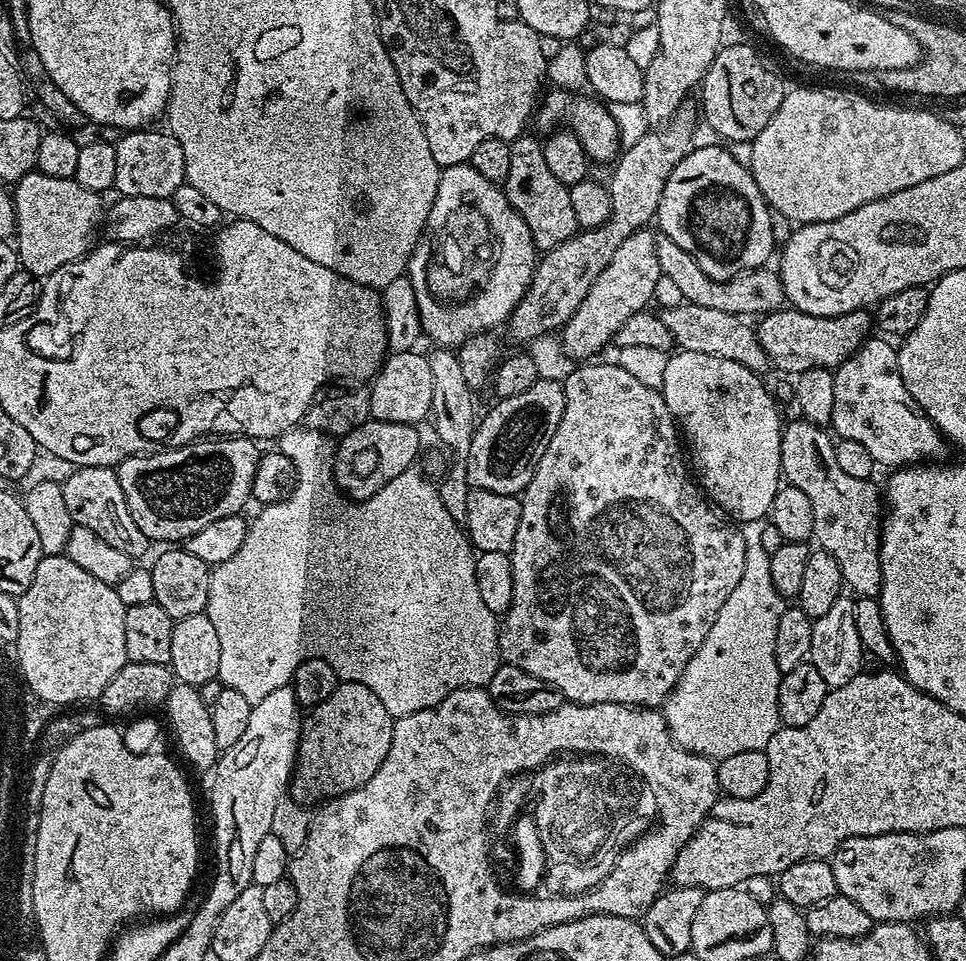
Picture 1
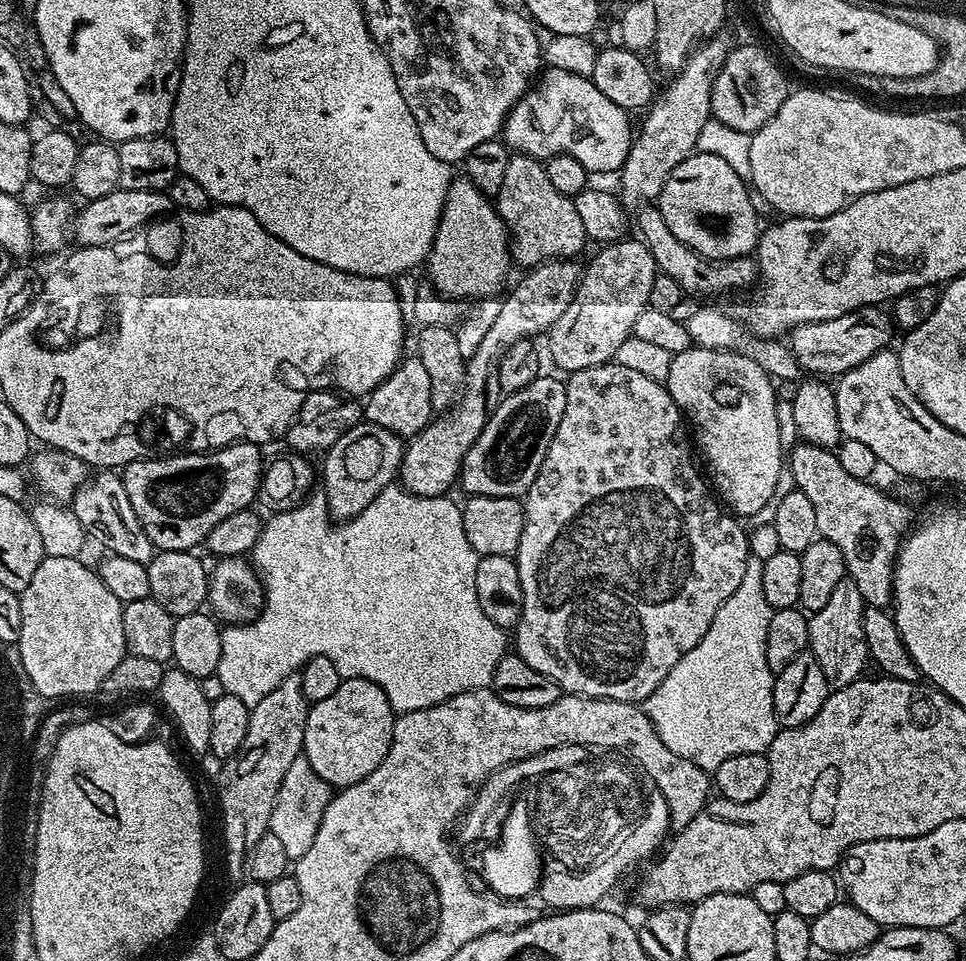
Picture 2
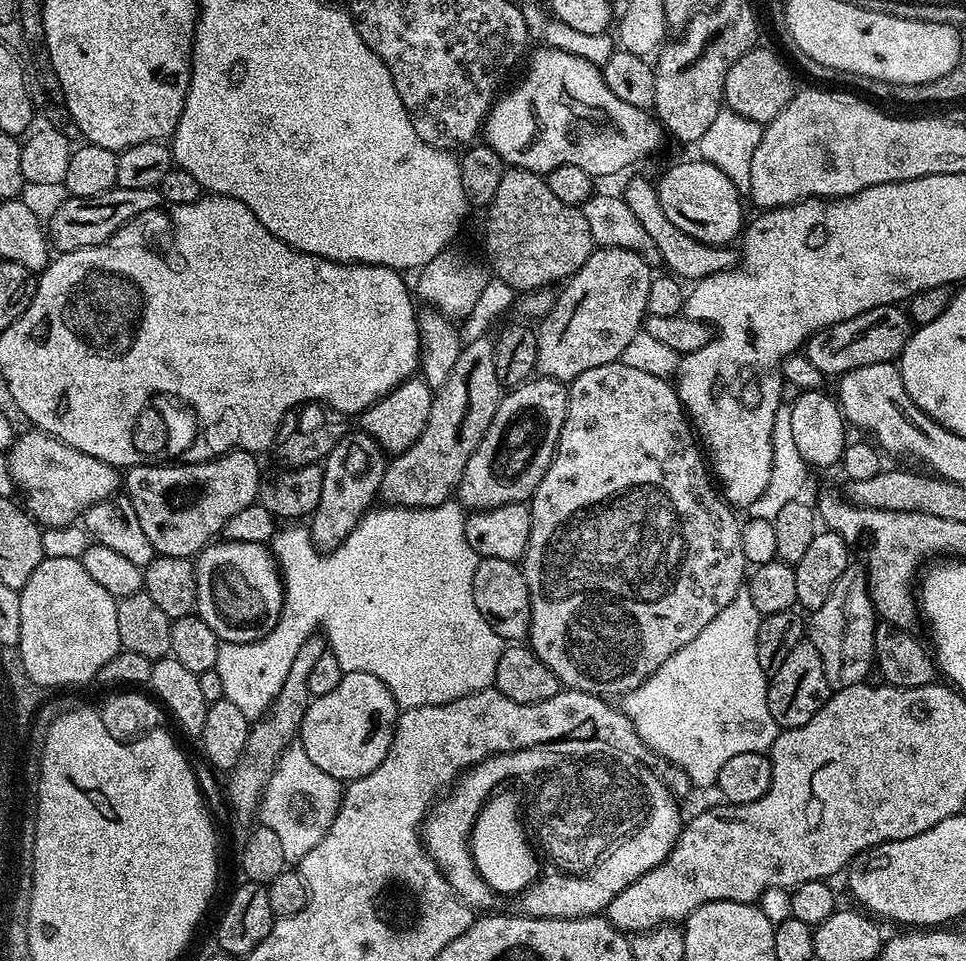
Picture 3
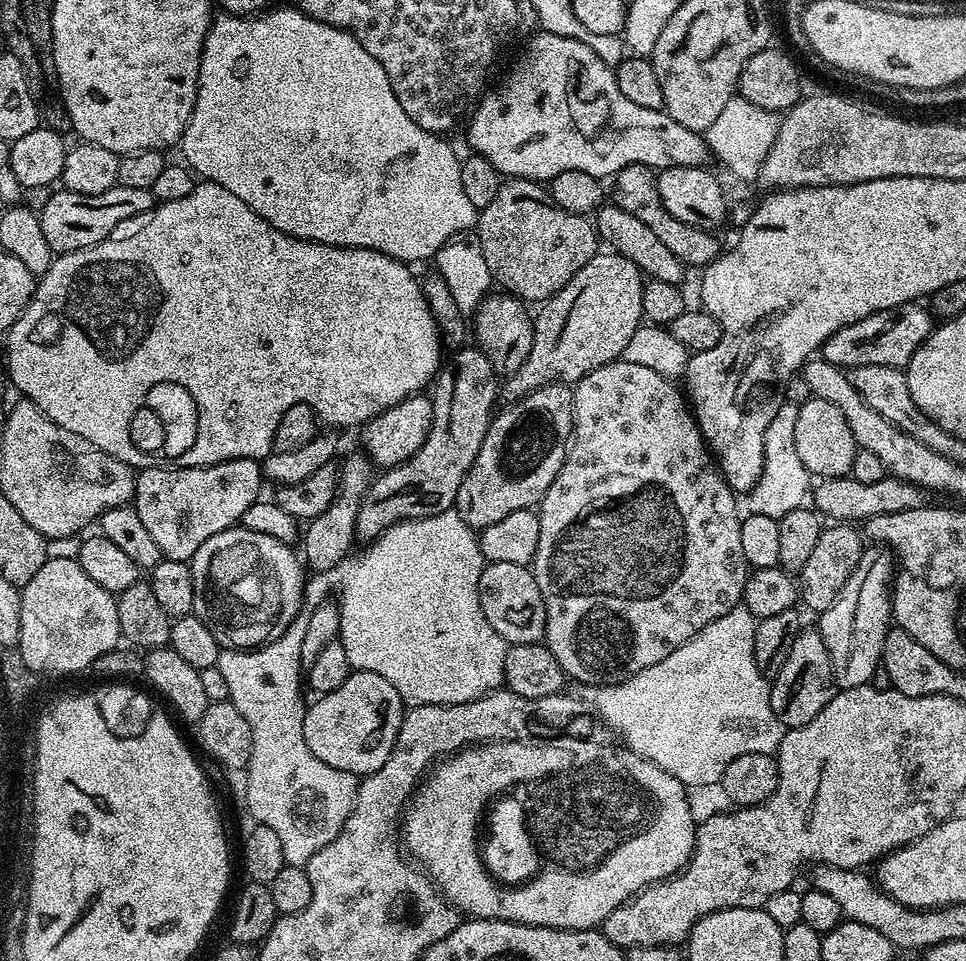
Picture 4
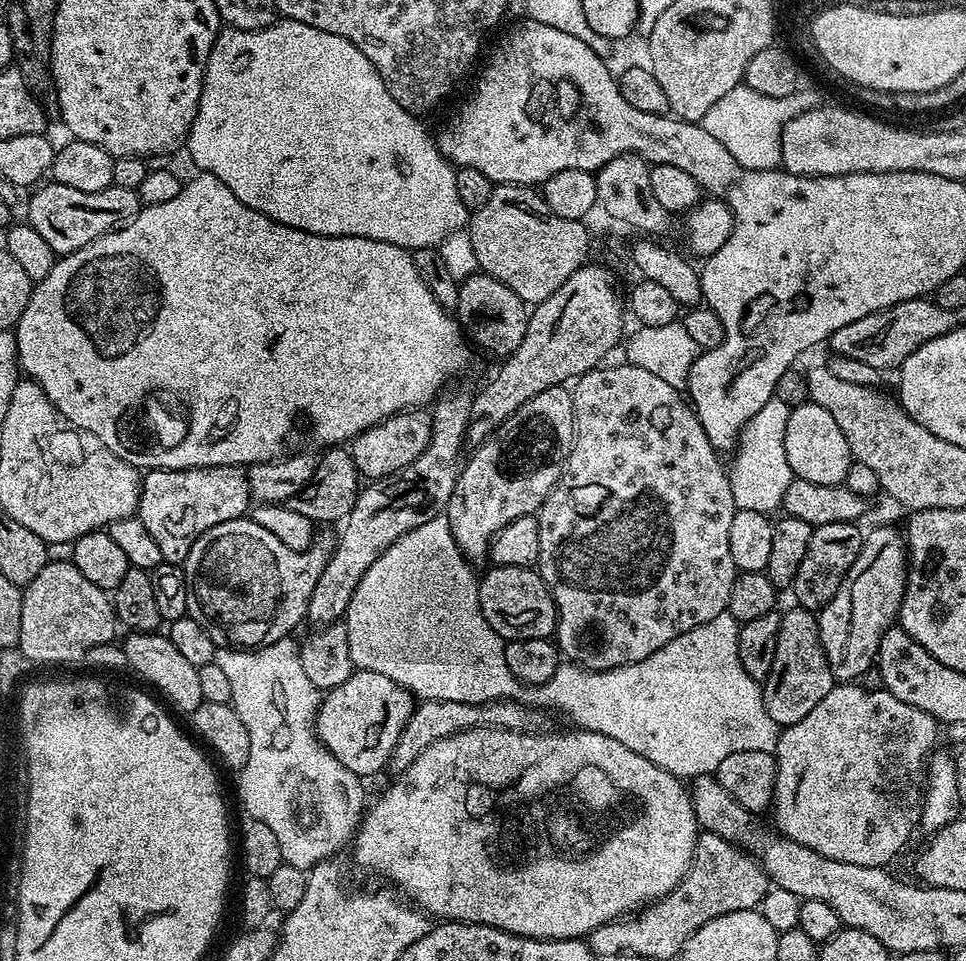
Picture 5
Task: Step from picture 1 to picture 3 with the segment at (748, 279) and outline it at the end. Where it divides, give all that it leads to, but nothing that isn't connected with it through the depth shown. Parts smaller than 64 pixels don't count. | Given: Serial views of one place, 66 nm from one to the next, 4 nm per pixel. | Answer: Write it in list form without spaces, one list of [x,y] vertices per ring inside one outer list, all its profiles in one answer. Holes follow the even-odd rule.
[[[636,176],[622,189],[622,195],[626,206],[630,206],[630,210],[634,210],[634,214],[638,217],[638,222],[642,222],[646,234],[650,234],[650,238],[654,238],[654,246],[658,246],[663,267],[668,267],[665,269],[671,275],[684,282],[695,282],[710,274],[718,274],[725,272],[727,268],[736,267],[738,252],[735,247],[698,242],[694,238],[690,238],[690,234],[686,234],[686,230],[678,230],[678,226],[674,226],[674,222],[670,222],[670,218],[666,218],[660,205],[657,185],[653,181],[651,184],[646,177]]]

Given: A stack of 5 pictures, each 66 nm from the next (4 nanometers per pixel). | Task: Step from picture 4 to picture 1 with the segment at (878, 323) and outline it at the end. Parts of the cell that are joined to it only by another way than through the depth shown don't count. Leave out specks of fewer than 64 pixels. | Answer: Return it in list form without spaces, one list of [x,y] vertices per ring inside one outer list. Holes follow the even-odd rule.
[[[785,306],[767,313],[761,320],[764,321],[755,325],[756,337],[762,342],[762,350],[768,355],[771,367],[776,367],[780,374],[799,374],[811,368],[835,370],[874,332],[873,313],[863,308],[841,316],[815,316]]]

